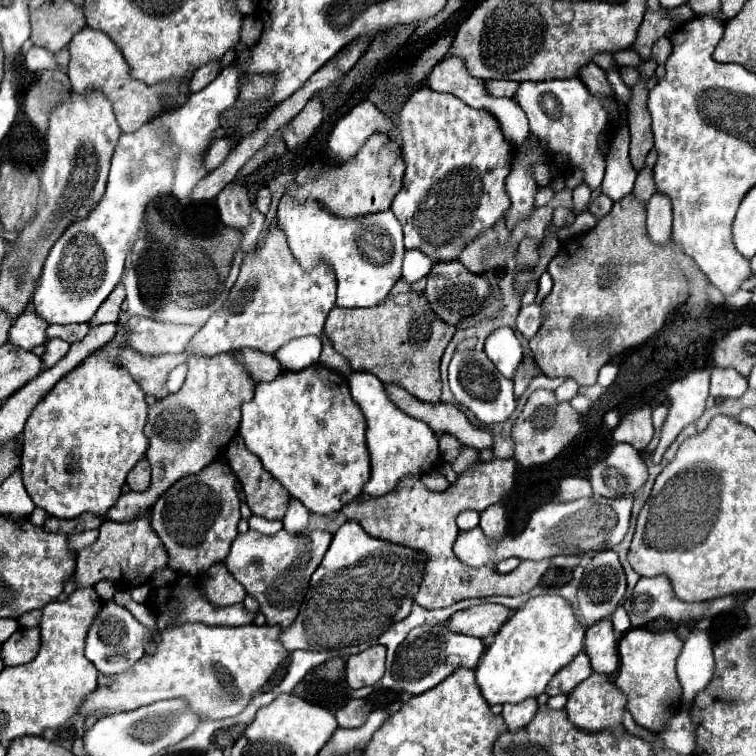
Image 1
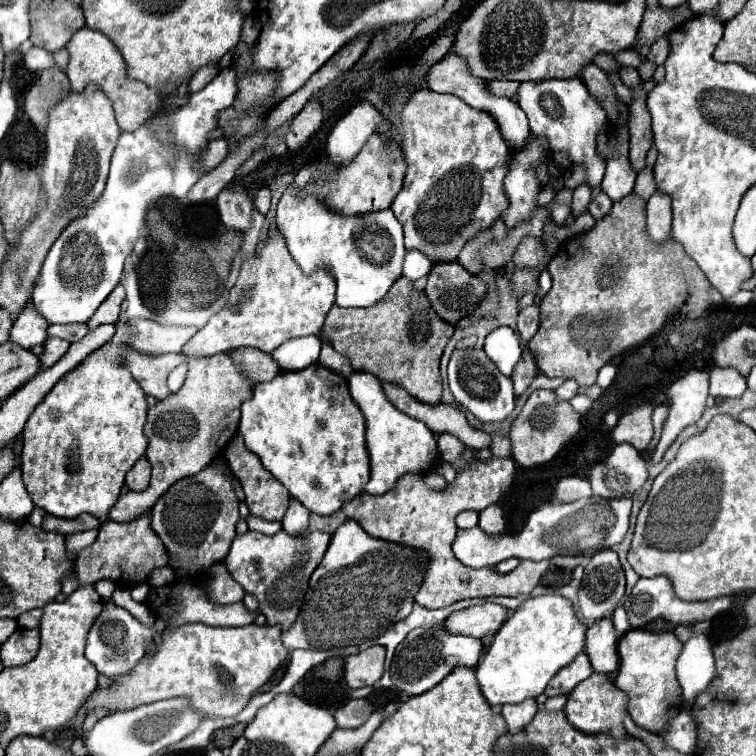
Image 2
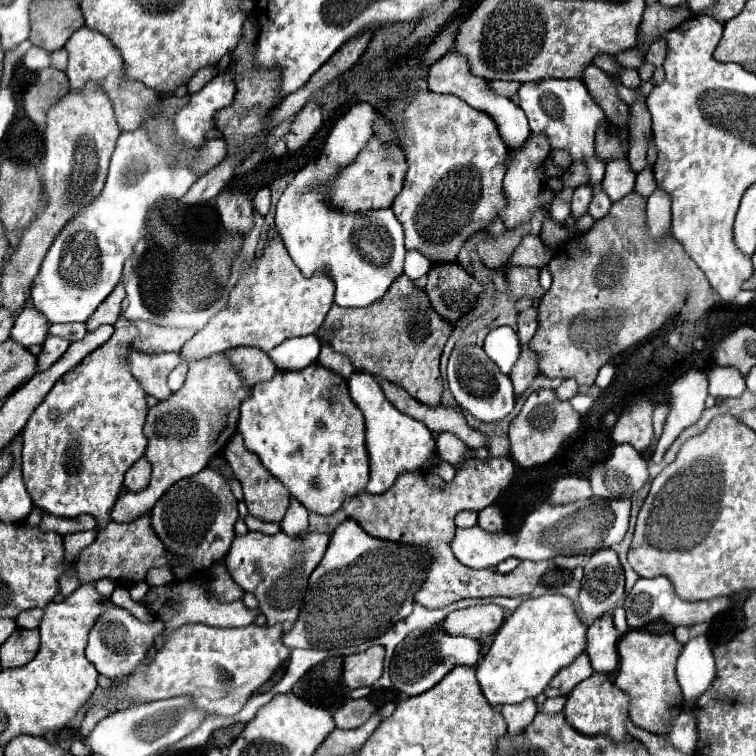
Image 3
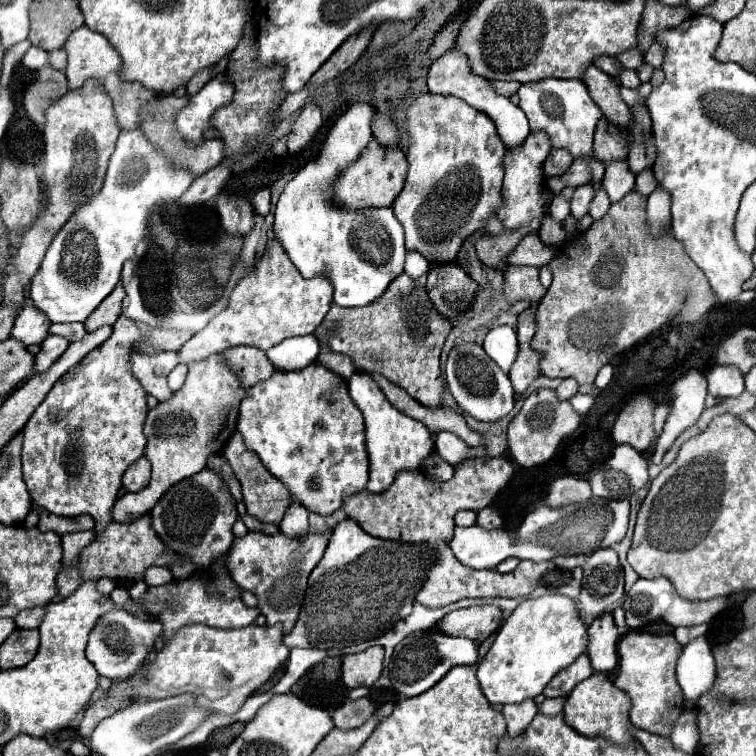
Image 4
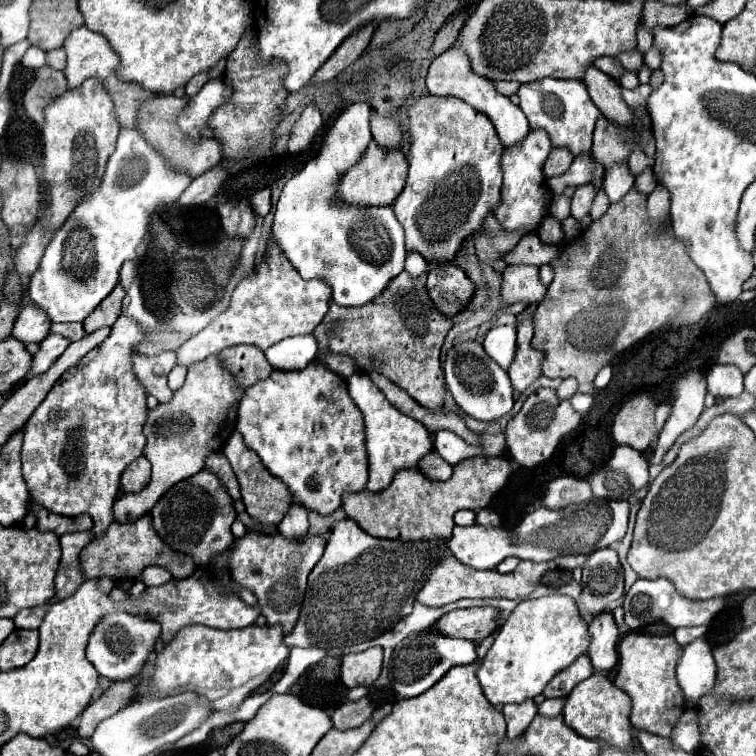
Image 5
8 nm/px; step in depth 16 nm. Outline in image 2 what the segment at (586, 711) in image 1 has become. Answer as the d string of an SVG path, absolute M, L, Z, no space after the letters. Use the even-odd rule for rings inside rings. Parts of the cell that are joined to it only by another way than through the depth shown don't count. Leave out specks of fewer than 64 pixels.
M592 674L588 680L580 682L570 694L566 702L566 716L568 720L582 732L588 734L598 734L598 732L610 732L616 738L622 738L626 734L624 728L624 714L628 706L628 698L620 688L616 688L606 674Z

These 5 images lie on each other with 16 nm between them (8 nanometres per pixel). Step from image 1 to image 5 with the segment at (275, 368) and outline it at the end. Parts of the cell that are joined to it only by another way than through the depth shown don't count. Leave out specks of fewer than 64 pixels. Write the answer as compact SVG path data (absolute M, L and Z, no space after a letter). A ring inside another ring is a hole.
M233 346L220 352L220 356L228 364L228 368L234 370L238 386L243 390L256 384L258 380L268 378L273 371L264 352L256 346Z

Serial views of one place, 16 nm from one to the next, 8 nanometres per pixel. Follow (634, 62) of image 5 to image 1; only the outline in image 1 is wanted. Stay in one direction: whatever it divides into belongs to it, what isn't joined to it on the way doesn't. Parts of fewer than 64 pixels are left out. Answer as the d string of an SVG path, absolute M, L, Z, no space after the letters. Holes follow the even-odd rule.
M631 49L620 51L613 57L620 67L638 67L641 64L639 56Z

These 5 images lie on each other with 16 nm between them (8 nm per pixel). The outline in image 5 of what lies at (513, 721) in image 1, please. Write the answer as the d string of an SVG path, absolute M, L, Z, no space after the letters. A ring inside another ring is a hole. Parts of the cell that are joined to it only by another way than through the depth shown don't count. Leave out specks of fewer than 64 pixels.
M524 700L524 704L506 704L502 714L508 724L508 738L516 738L534 720L534 716L538 714L538 706L534 704L534 700Z

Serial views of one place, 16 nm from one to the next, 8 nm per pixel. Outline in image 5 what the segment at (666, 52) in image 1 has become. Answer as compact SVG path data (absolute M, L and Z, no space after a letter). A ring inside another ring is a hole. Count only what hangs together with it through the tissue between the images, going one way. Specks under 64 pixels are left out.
M652 46L652 48L644 54L644 64L650 66L652 70L660 68L660 64L662 64L662 54L660 54L660 50L658 50L656 46Z

